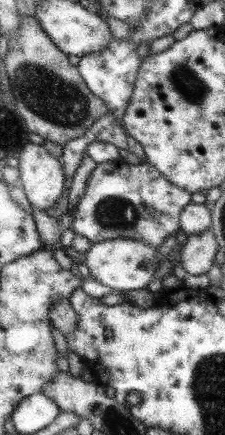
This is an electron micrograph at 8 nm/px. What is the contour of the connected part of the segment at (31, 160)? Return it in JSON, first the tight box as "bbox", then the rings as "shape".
{"bbox":[16,142,64,213],"shape":[[[31,142],[25,143],[16,156],[18,164],[18,182],[23,186],[23,192],[27,201],[33,207],[52,213],[51,205],[59,198],[64,186],[64,172],[62,163],[58,157],[54,157],[43,145]]]}

